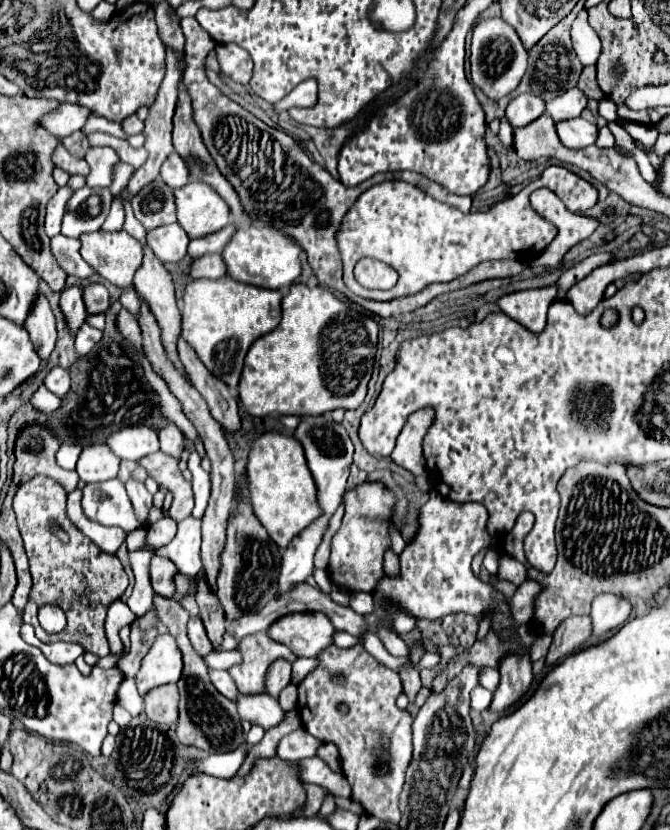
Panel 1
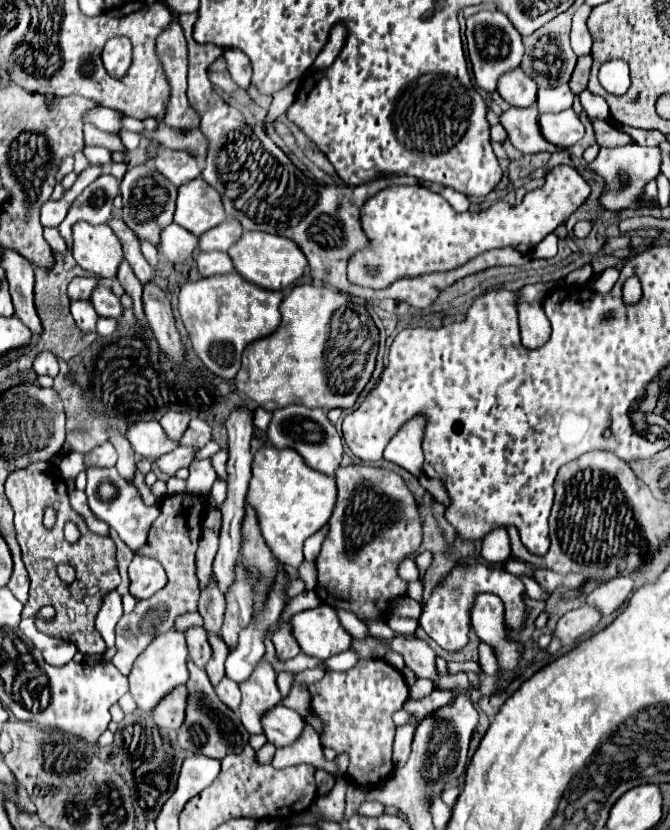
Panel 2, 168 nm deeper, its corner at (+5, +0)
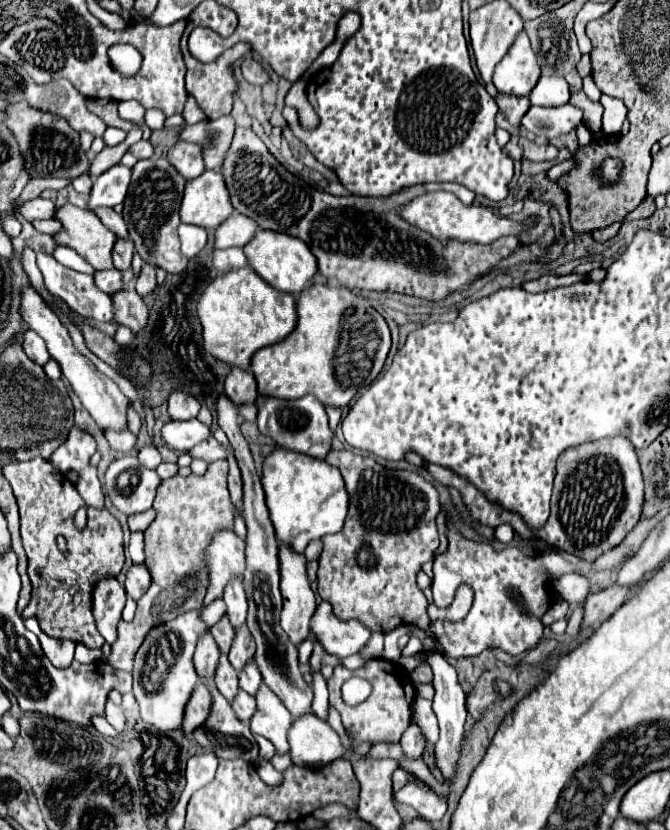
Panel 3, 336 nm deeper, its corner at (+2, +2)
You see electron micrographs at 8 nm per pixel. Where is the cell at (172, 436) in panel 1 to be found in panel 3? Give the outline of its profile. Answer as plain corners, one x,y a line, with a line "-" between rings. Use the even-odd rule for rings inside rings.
173,391
169,397
169,415
175,421
187,421
195,419
201,409
201,403
183,391

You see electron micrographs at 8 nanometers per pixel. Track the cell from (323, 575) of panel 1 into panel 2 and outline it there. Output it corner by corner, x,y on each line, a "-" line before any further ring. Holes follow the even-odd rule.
268,443
254,453
248,503
256,511
260,531
274,557
284,565
299,568
304,563
304,539
322,529
332,515
336,479
328,479
328,475
310,469
290,447
274,449

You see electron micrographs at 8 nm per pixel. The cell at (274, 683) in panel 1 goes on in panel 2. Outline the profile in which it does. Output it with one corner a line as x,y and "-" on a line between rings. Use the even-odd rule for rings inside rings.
284,623
272,637
274,647
276,647
276,657
280,661
288,661
292,657
296,657
300,653
300,647
296,643
296,639
290,633
290,623

